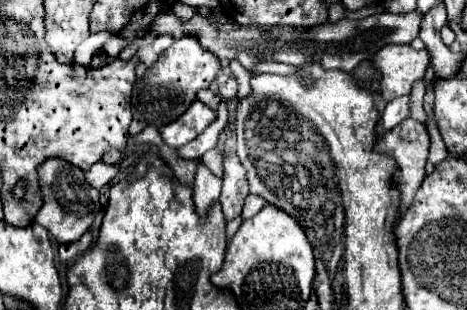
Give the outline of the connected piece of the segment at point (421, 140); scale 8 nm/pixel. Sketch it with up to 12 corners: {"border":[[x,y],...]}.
{"border":[[406,118],[376,148],[392,156],[402,192],[400,214],[426,176],[428,132]]}

